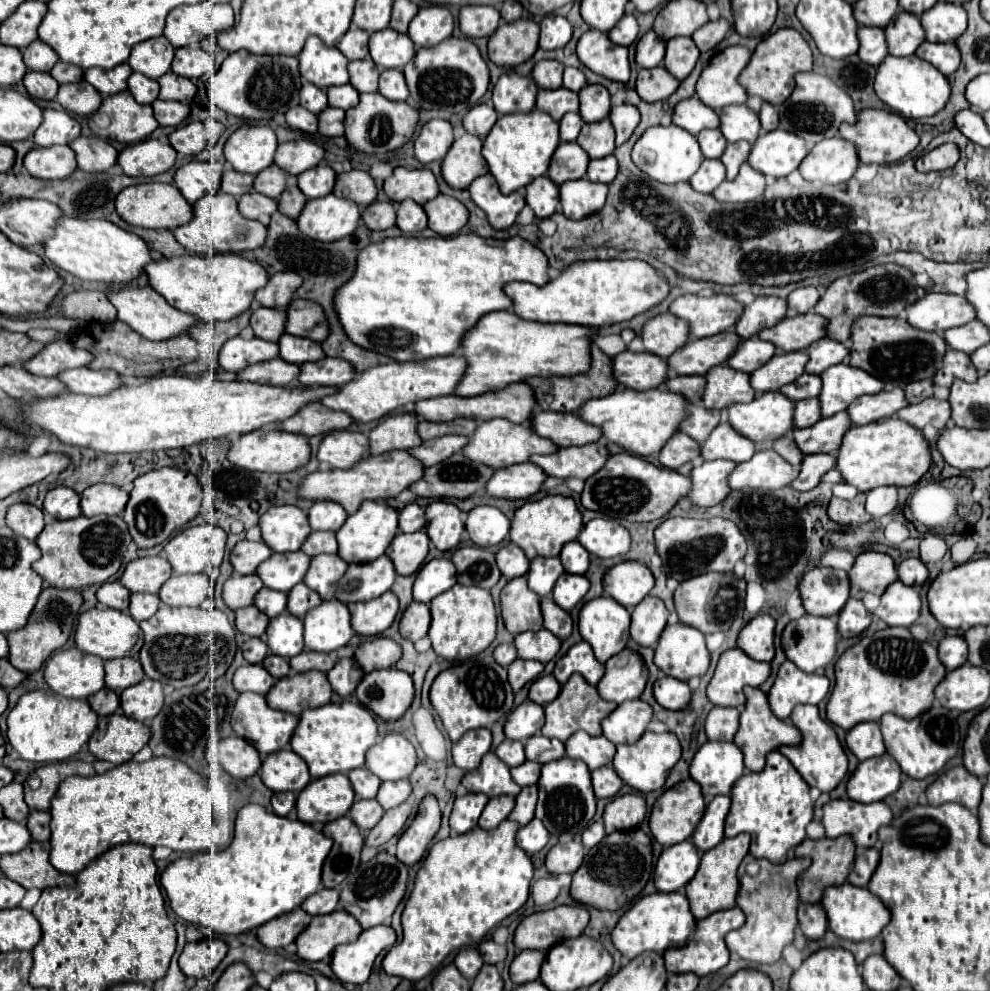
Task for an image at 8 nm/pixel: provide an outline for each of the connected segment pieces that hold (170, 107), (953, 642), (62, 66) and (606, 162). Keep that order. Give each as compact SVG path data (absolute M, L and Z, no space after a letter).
M154 100L152 102L154 108L154 116L158 120L160 126L180 126L188 114L190 114L190 106L182 104L182 102L164 102L164 100Z
M946 636L938 644L938 654L940 654L940 662L948 670L954 670L966 662L968 646L966 646L964 638L960 638L960 636Z
M56 62L52 72L50 72L60 84L66 84L66 82L80 82L84 72L78 68L78 66L72 66L72 64L66 64L66 62Z
M610 154L610 156L606 156L606 158L590 160L586 178L592 180L592 182L610 184L610 182L616 178L616 172L618 172L618 162L616 162L616 158Z

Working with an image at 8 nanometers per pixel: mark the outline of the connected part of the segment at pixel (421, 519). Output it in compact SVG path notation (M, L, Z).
M406 504L404 510L400 512L400 532L418 532L426 526L426 514L424 508L420 508L418 504Z

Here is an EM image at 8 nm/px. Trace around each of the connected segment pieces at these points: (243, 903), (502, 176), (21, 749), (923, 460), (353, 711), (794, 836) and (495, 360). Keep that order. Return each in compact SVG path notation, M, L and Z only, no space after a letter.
M246 804L236 816L234 840L226 850L204 852L188 858L178 858L160 876L160 884L166 890L170 908L186 922L206 926L216 934L242 934L258 928L272 918L296 910L310 894L314 894L322 882L322 862L332 848L330 838L316 832L310 824L300 820L288 820L264 810L258 804Z
M532 110L528 114L506 114L498 116L494 128L484 138L482 156L486 158L490 174L496 178L502 194L510 194L546 174L558 142L558 122L554 122L548 114L540 110Z
M52 690L26 692L8 714L8 742L20 758L46 764L72 758L98 726L98 714L86 700L68 700Z
M886 418L866 426L852 426L838 450L838 464L846 484L856 486L860 492L868 492L878 486L912 486L932 466L930 444L922 432L900 418Z
M342 702L304 710L292 734L290 746L298 756L306 760L311 779L314 780L336 772L346 774L354 768L364 766L364 754L370 746L376 744L376 740L378 740L378 728L370 710L354 702Z
M778 750L768 754L762 772L748 772L734 784L730 800L732 808L726 818L726 836L734 838L740 832L748 832L756 844L756 850L750 850L754 858L782 864L788 858L788 850L806 838L806 826L812 820L814 808L808 796L808 784Z
M490 312L480 318L480 322L466 332L462 340L460 354L468 360L468 370L462 382L456 388L458 396L478 396L482 392L502 390L508 384L524 382L532 376L546 376L550 374L582 374L586 366L590 366L590 330L586 326L546 326L540 322L522 322L522 318L514 318L514 312Z

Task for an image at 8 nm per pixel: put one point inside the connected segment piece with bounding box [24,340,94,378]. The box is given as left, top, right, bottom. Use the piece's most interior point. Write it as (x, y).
(58, 356)

